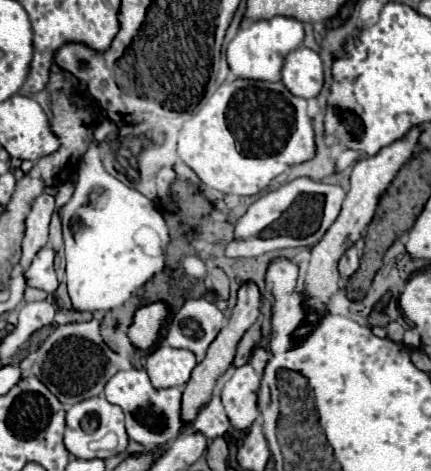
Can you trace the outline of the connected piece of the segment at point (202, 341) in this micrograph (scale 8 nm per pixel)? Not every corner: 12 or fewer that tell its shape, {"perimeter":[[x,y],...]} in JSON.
{"perimeter":[[190,299],[172,317],[162,343],[198,361],[224,327],[206,299]]}

